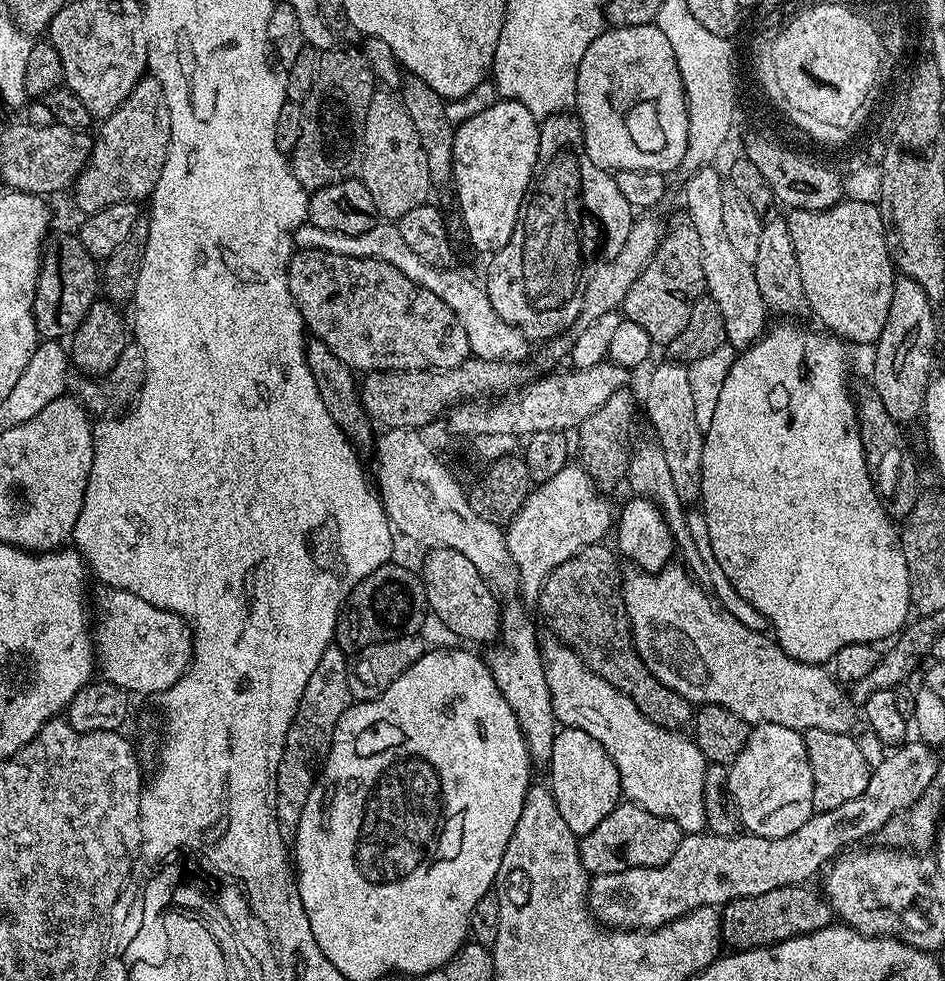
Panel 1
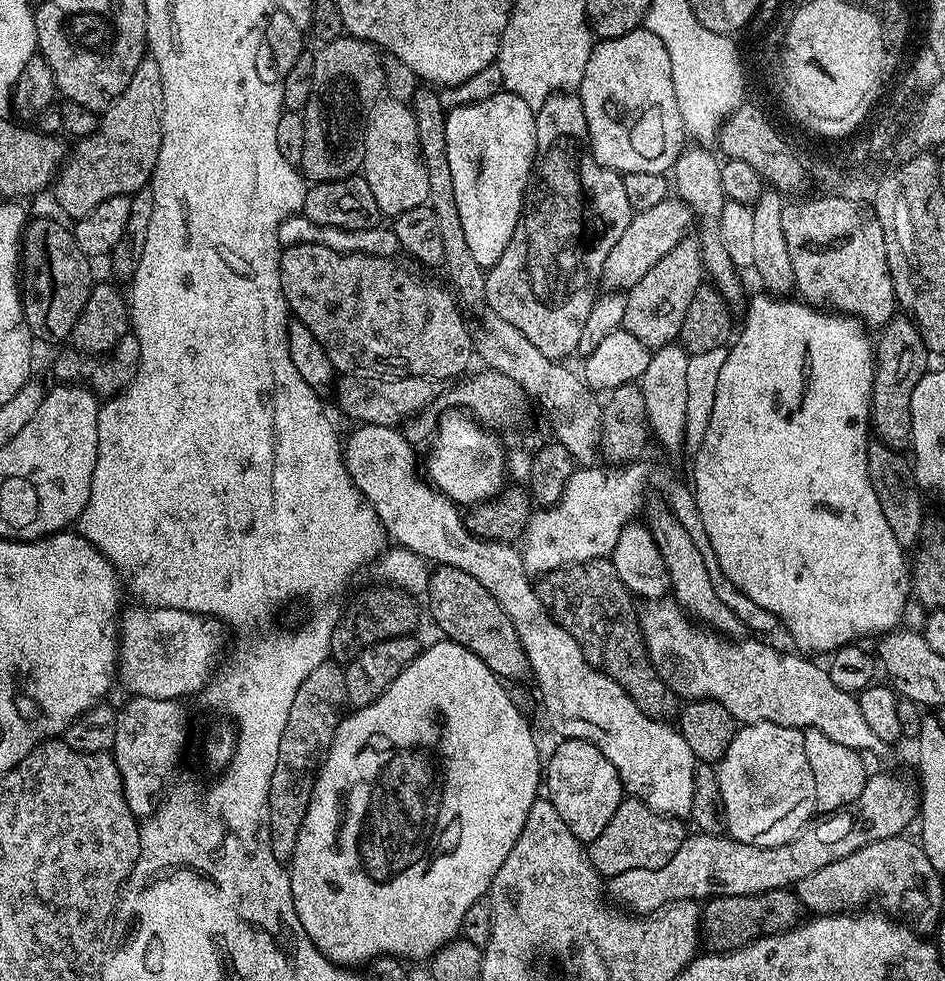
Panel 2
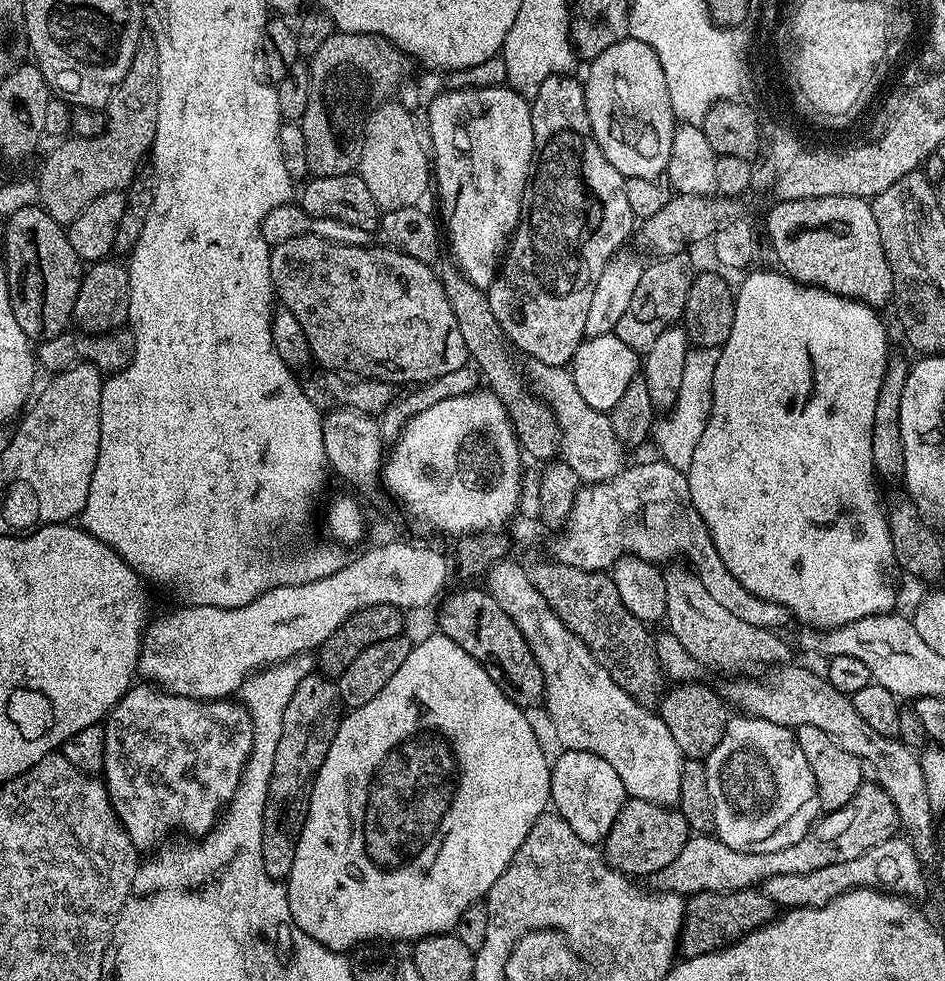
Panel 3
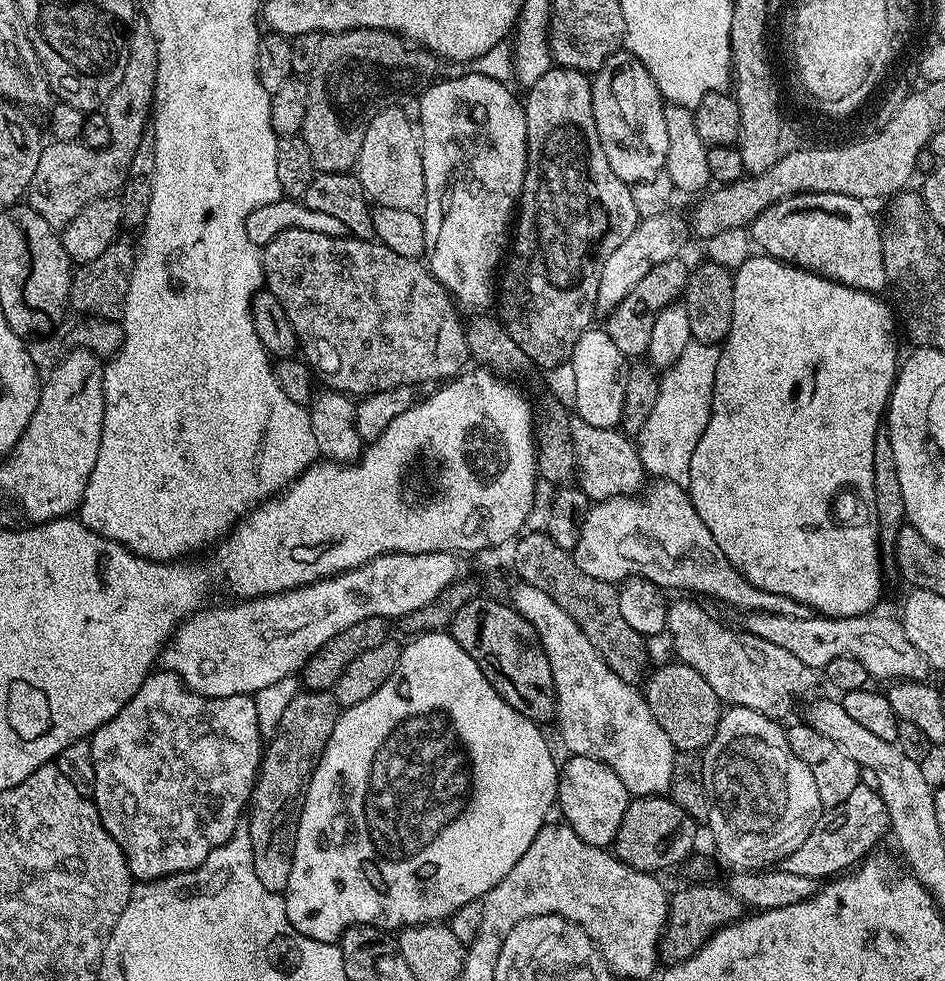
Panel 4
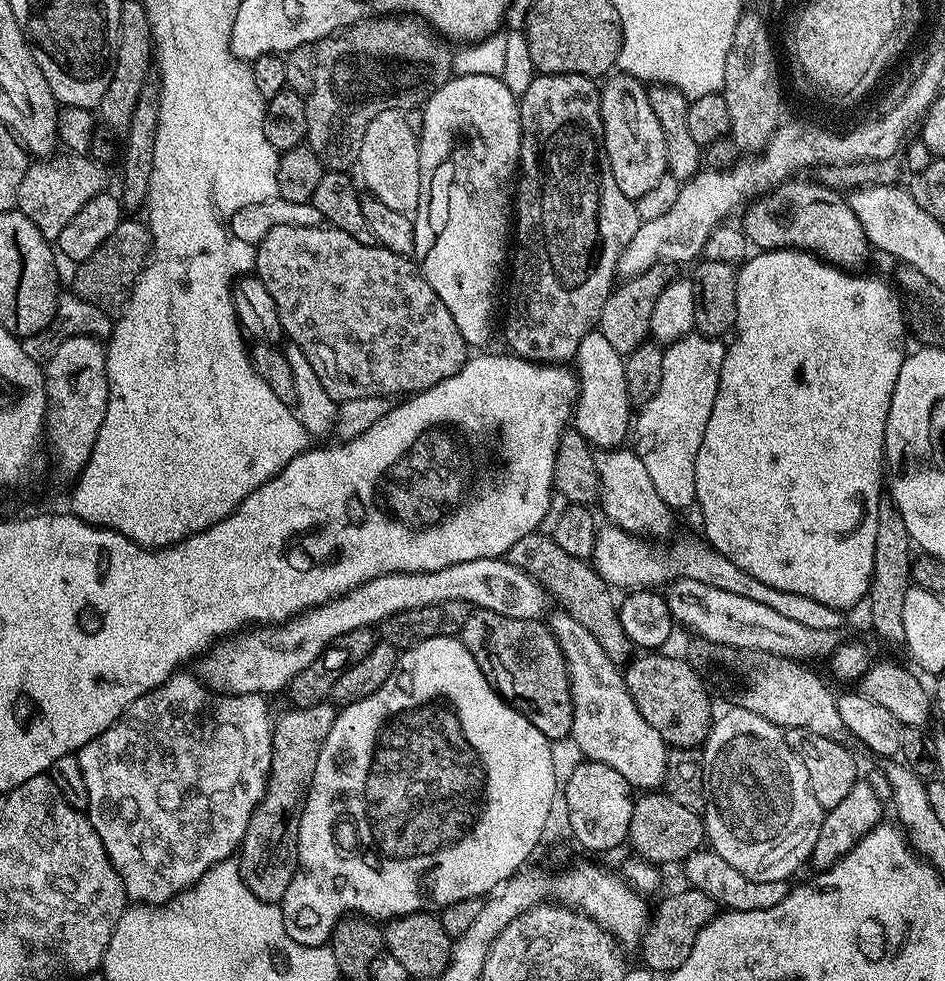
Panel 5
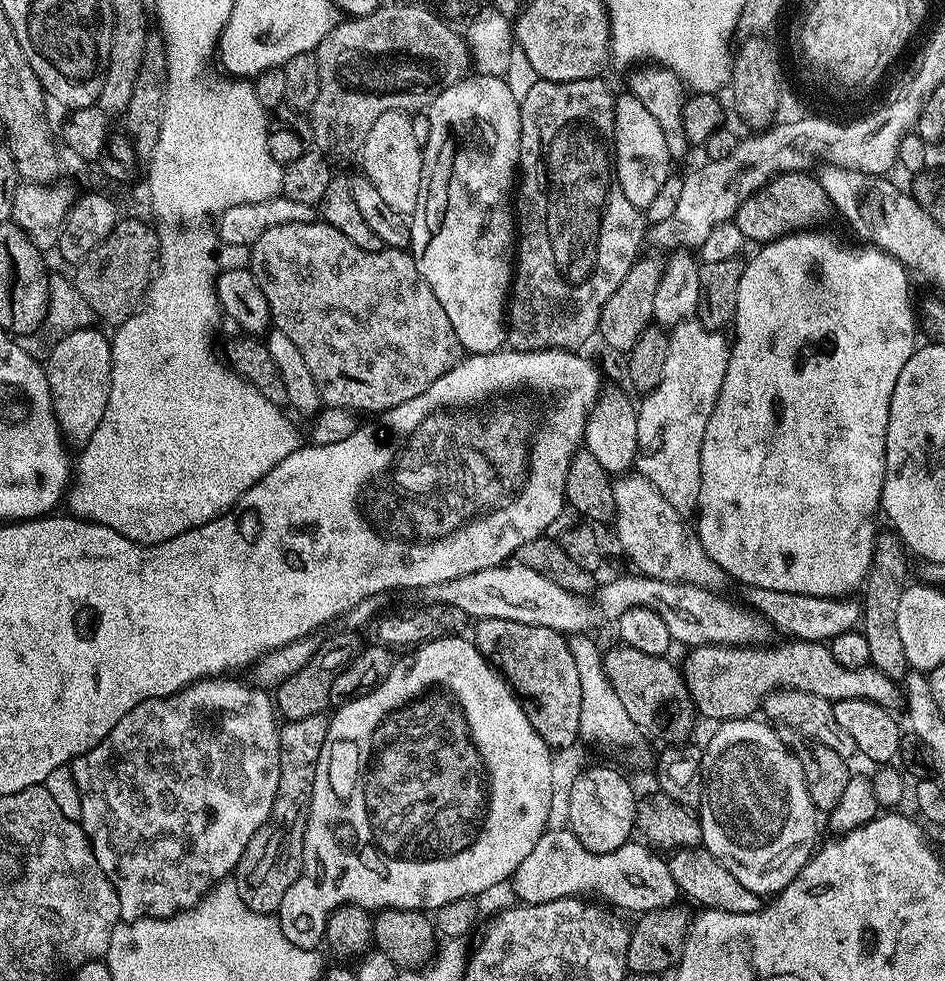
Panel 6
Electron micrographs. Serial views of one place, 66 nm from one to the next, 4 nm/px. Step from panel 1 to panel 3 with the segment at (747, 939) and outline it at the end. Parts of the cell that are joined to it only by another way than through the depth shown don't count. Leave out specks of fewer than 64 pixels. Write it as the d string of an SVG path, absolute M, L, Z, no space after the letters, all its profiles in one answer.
M743 888L737 892L698 892L687 897L684 905L679 955L691 958L707 952L717 952L718 949L741 940L746 934L771 924L777 915L778 905L756 888Z

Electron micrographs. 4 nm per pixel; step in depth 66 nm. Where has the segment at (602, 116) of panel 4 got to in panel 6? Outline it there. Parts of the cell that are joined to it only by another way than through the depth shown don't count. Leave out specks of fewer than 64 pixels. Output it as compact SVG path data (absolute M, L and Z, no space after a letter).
M617 95L612 105L610 144L614 149L614 173L627 201L636 209L645 210L673 171L674 161L666 146L666 134L662 134L662 126L658 126L654 114L636 96L623 95Z

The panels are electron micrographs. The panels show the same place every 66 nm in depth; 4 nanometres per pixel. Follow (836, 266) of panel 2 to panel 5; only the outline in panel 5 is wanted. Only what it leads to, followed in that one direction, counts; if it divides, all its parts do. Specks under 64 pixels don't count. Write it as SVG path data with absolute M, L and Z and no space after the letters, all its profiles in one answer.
M790 180L748 204L742 221L745 236L760 250L790 248L811 252L833 266L855 269L852 268L855 264L867 258L870 245L851 203L845 197L843 200L832 188L807 184L804 180Z

